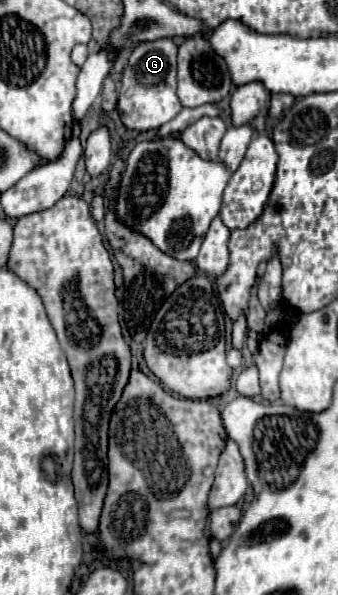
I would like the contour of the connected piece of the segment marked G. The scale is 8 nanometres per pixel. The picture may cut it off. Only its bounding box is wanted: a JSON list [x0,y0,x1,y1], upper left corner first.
[117,40,181,130]

